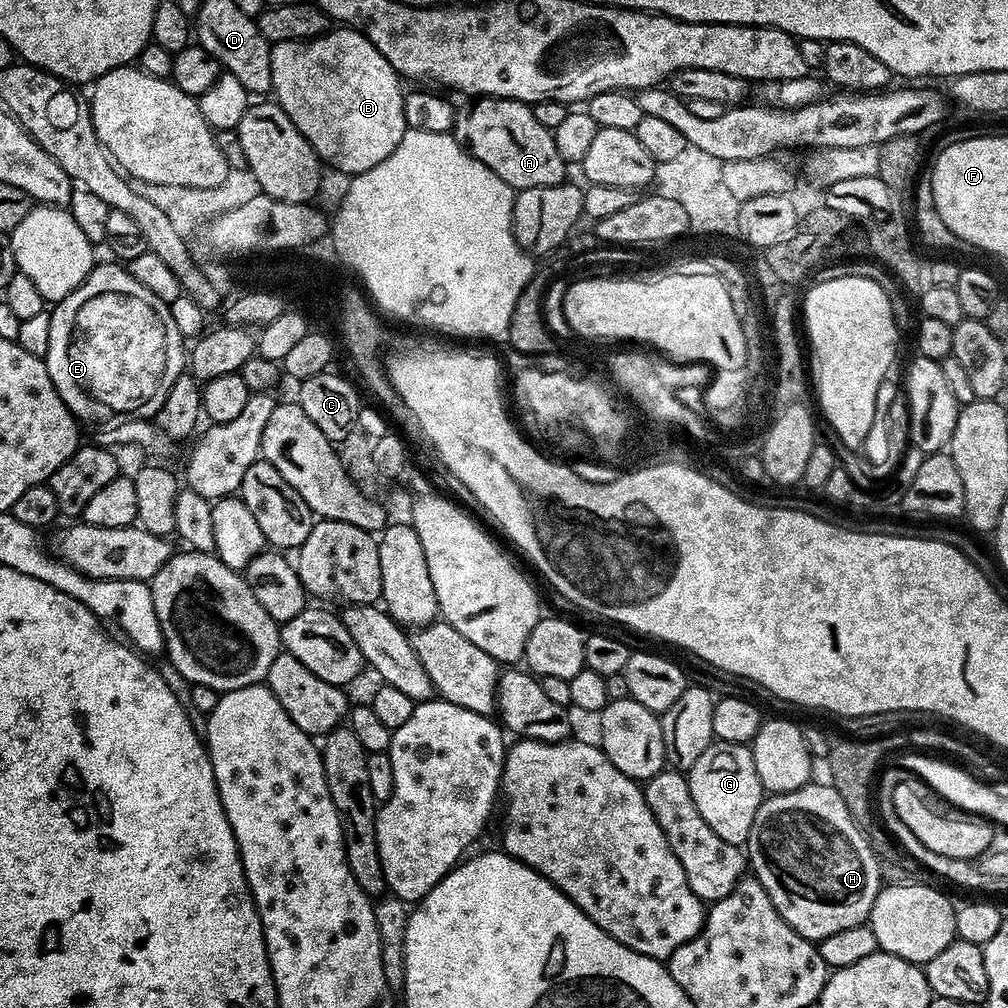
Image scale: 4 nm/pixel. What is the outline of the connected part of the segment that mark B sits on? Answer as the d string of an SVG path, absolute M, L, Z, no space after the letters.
M336 26L312 40L291 40L272 45L270 58L272 92L275 103L298 126L325 165L348 172L349 177L378 166L382 158L394 154L394 146L402 142L409 126L404 113L405 89L400 88L400 73L382 58L378 49L361 32L347 26Z

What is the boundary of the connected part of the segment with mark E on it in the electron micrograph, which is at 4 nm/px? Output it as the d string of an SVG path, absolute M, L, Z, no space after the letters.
M120 262L97 263L92 273L51 309L50 346L43 362L50 378L73 416L107 421L111 412L120 418L152 418L166 402L170 386L186 368L186 340L178 334L168 304L146 290Z

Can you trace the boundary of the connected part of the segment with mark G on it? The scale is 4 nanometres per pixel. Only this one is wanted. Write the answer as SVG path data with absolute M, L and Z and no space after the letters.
M713 743L712 747L706 750L706 754L702 754L702 758L698 758L698 762L694 762L694 766L687 769L686 775L690 786L690 798L698 814L706 818L706 826L710 826L710 830L714 830L714 834L718 834L722 842L747 845L750 826L754 826L754 814L758 814L758 806L766 798L764 787L758 778L758 770L754 770L751 747L747 744Z

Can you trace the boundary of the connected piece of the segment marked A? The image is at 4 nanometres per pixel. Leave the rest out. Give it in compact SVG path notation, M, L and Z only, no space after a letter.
M497 96L480 98L473 104L476 105L469 110L468 117L462 120L462 140L472 157L494 170L513 190L565 183L566 161L558 154L551 131L538 123L529 105Z

